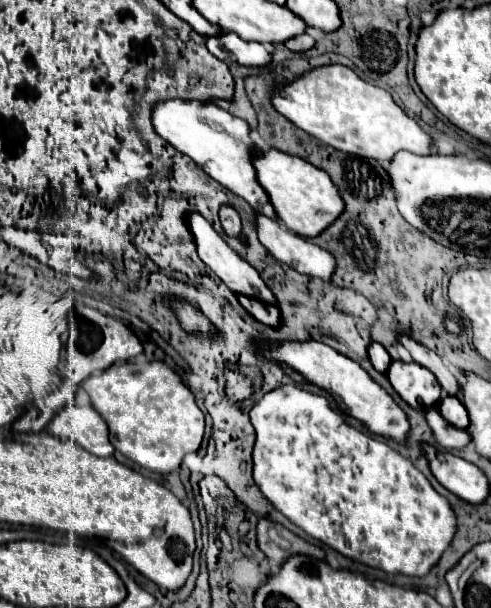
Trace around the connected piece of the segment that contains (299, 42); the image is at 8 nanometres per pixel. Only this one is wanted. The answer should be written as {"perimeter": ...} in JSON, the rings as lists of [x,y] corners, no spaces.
{"perimeter":[[[304,32],[304,34],[300,34],[300,36],[290,38],[290,40],[286,42],[286,46],[288,46],[290,50],[294,50],[294,52],[302,52],[302,50],[308,50],[308,48],[314,46],[314,38],[312,38],[308,32]]]}

